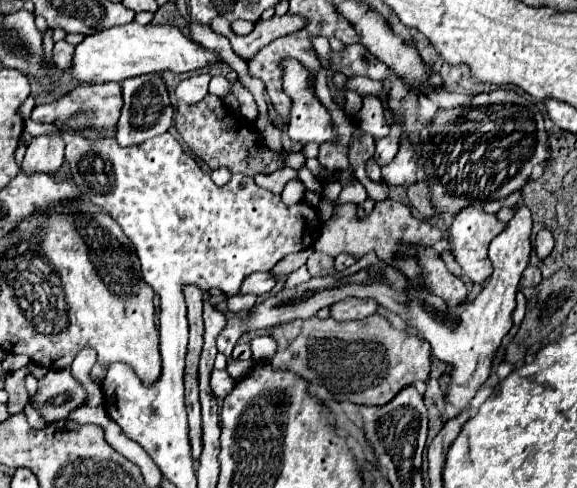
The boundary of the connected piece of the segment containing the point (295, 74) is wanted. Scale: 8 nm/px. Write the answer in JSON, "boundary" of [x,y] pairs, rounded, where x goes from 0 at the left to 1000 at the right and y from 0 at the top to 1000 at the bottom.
{"boundary":[[[494,119],[487,127],[487,143],[490,143],[490,189],[504,201],[504,230],[501,230],[501,258],[497,258],[497,275],[504,287],[532,295],[532,291],[546,291],[546,295],[563,295],[563,291],[584,291],[584,275],[577,270],[577,246],[570,225],[553,209],[553,201],[542,189],[542,172],[536,160],[536,148],[529,135],[522,135],[522,127],[515,127],[511,119]]]}

